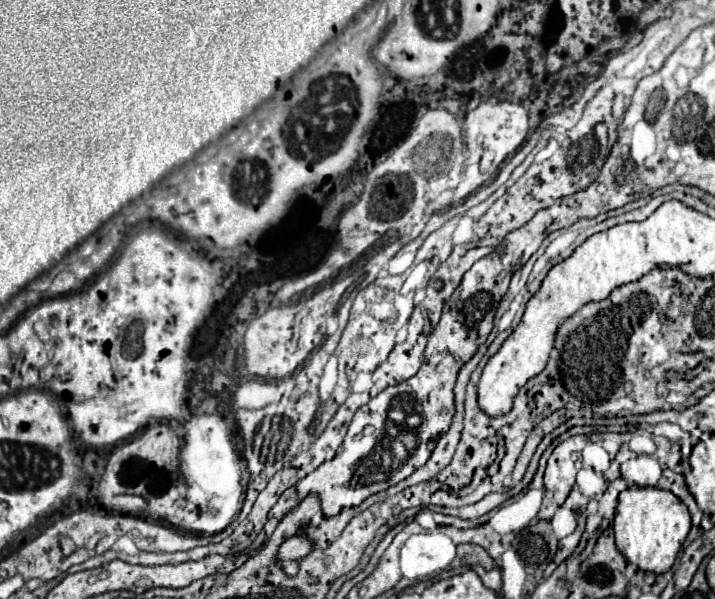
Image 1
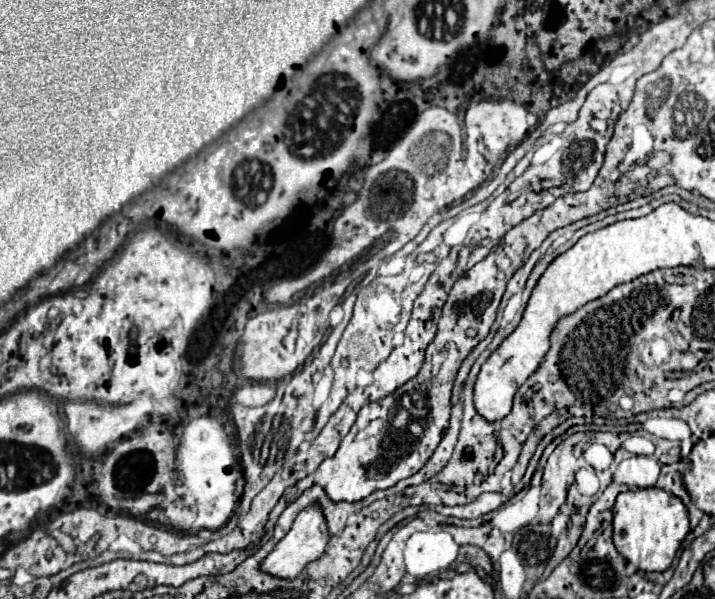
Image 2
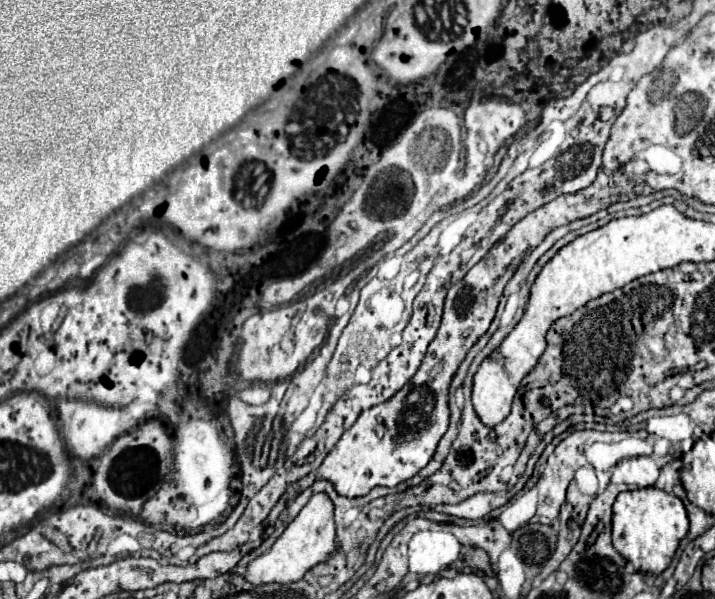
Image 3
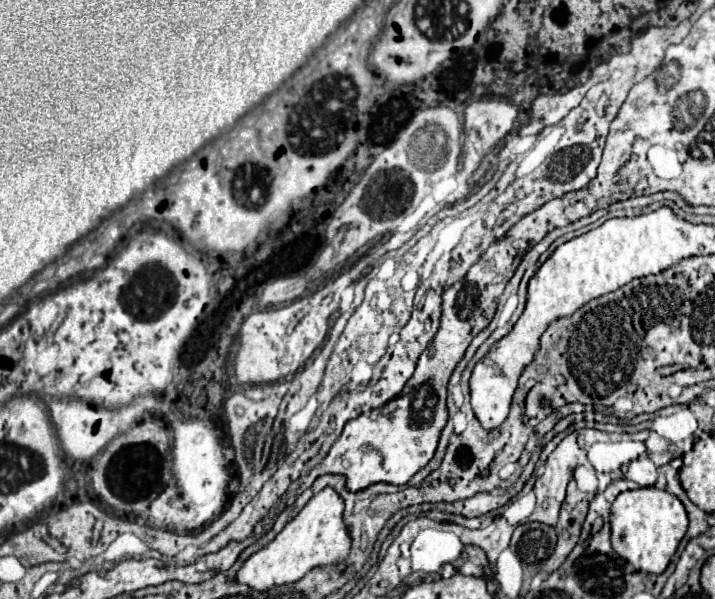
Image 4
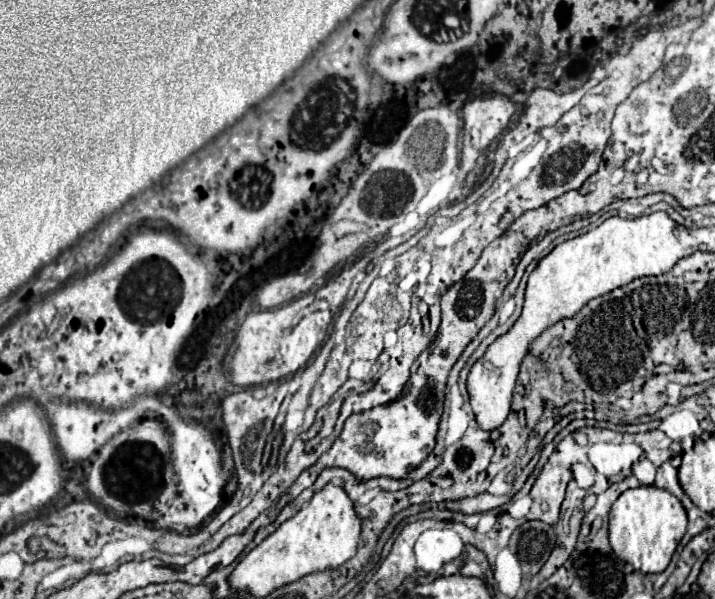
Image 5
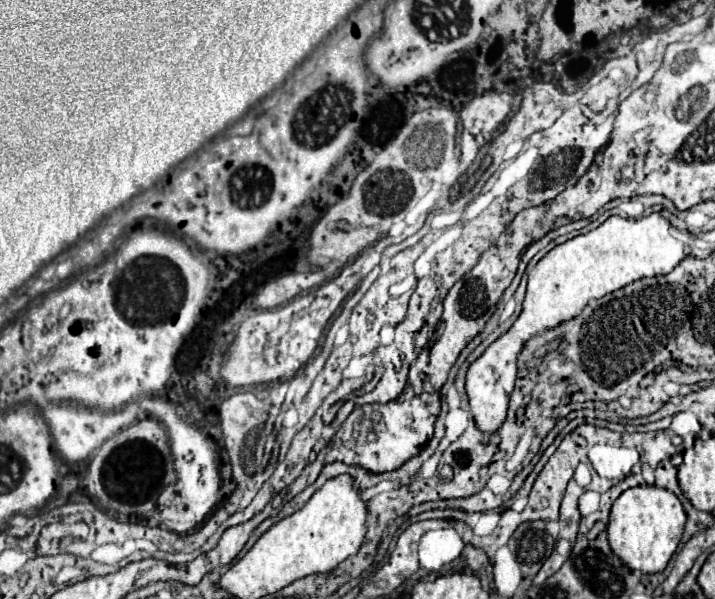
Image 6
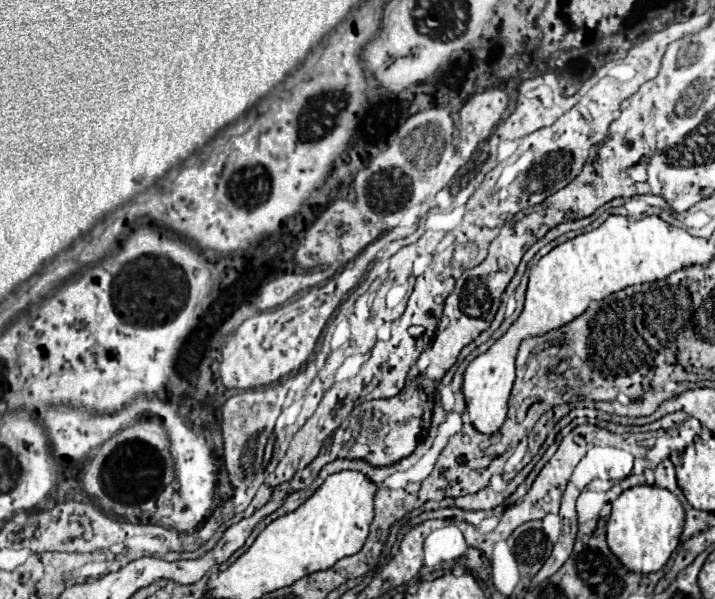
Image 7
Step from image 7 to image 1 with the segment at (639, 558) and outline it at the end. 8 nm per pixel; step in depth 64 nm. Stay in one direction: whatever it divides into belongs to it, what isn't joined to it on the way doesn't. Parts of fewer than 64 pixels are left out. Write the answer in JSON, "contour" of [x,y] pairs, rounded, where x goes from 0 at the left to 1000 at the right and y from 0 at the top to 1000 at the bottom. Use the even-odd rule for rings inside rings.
{"contour":[[[876,815],[864,828],[859,891],[867,925],[895,952],[926,958],[934,955],[965,888],[965,855],[940,821],[923,815]]]}

